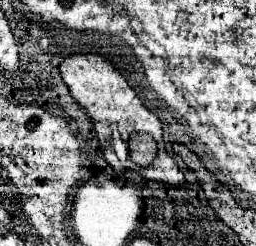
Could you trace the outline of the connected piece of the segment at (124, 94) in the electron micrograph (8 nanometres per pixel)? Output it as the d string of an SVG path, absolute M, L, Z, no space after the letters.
M74 53L60 63L60 73L72 97L92 117L100 143L112 137L112 131L118 131L124 141L130 137L130 133L136 131L136 115L140 113L140 107L146 105L140 101L136 91L130 87L126 77L116 69L112 61L108 61L100 53Z

